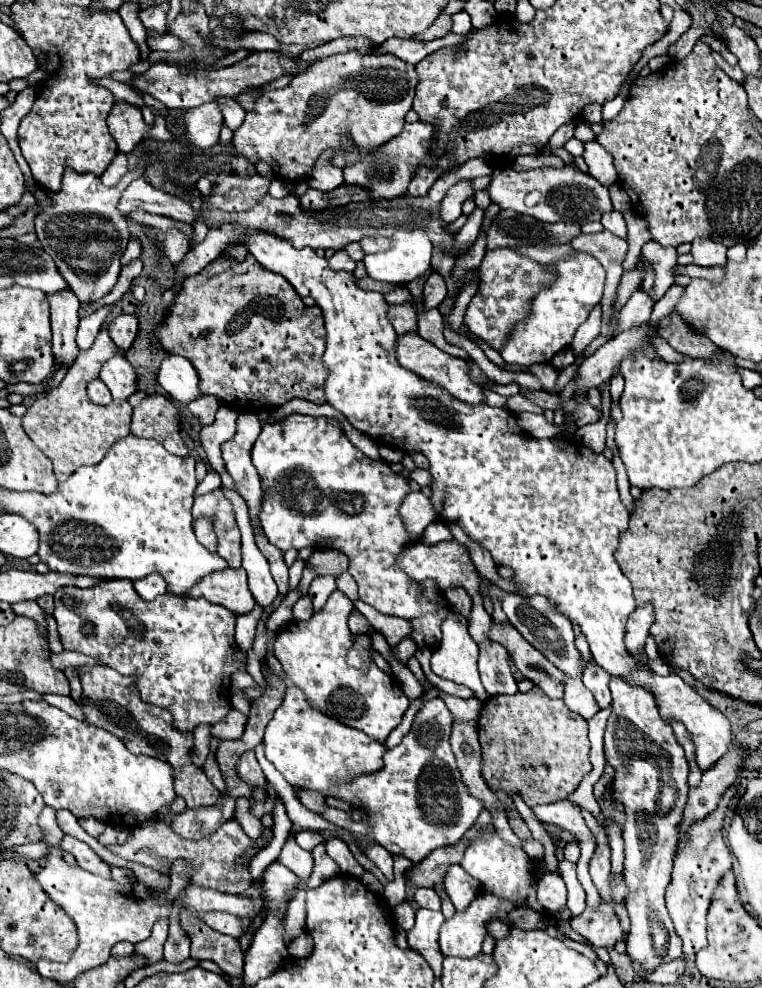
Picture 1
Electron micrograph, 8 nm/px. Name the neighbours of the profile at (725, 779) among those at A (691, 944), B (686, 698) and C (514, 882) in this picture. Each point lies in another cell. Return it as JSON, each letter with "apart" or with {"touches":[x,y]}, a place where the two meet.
{"A":{"touches":[708,815]},"B":{"touches":[718,759]},"C":"apart"}

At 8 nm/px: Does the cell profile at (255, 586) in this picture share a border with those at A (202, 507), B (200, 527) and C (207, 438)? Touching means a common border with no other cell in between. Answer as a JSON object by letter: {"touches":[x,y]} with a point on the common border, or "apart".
{"A":{"touches":[236,523]},"B":"apart","C":{"touches":[227,486]}}

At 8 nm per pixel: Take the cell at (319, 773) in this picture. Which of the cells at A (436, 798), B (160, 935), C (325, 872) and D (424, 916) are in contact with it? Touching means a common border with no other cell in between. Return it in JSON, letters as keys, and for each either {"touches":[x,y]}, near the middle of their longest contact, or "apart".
{"A":{"touches":[357,775]},"B":"apart","C":"apart","D":"apart"}

